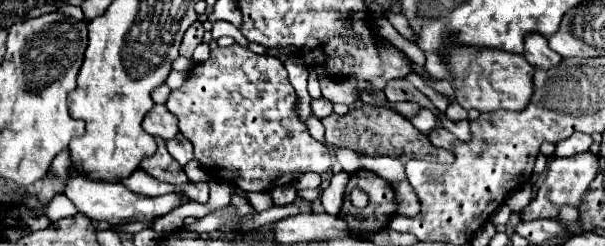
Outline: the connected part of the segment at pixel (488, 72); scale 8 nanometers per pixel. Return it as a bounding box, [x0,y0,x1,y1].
[447,47,535,113]

